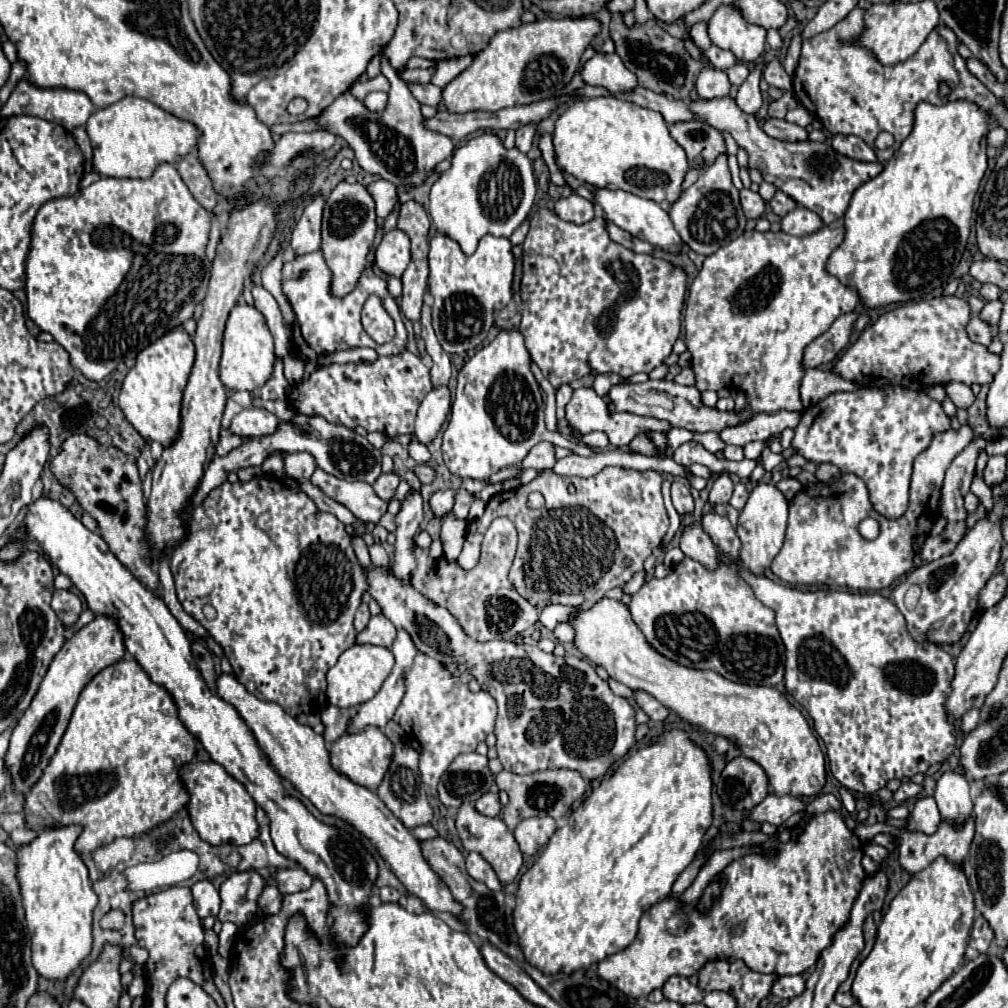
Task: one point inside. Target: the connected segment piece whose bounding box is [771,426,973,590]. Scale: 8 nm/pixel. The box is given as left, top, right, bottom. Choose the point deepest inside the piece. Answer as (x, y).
(823, 546)

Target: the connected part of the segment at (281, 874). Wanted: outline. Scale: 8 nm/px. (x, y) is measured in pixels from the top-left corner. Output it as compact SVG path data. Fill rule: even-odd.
M299 866L287 868L287 870L275 870L273 878L275 878L275 886L279 888L281 894L301 892L301 890L307 890L311 886L309 874L305 874L305 870L301 870Z

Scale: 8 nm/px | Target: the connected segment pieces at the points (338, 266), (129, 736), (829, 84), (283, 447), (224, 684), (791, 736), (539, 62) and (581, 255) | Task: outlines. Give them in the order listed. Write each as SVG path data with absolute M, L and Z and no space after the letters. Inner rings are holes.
M339 182L323 208L321 226L321 252L331 270L331 294L337 298L347 296L359 282L363 270L367 268L367 254L373 246L377 222L375 222L375 202L365 186L359 182Z
M121 660L101 670L81 692L57 752L45 766L45 774L25 796L25 822L35 832L81 824L83 832L75 842L75 850L81 856L93 854L115 838L135 838L167 822L189 802L189 794L179 780L179 768L195 760L195 750L197 738L181 724L171 694L153 684L135 660Z
M855 8L823 34L813 36L803 42L801 62L793 76L793 94L795 98L815 114L829 134L855 134L865 140L865 144L877 154L879 162L887 162L901 142L911 134L915 122L915 108L919 102L929 102L935 106L945 104L947 100L957 98L959 74L953 66L953 56L947 48L947 42L933 30L921 48L897 66L879 64L873 54L861 46L855 46L853 40L861 36L865 10ZM949 82L953 94L949 98L939 98L939 84ZM879 132L889 132L895 138L893 148L877 150L875 138Z
M295 414L291 422L279 422L279 426L273 434L249 438L239 448L231 450L227 456L215 458L209 464L209 468L205 470L199 490L193 496L193 506L197 506L197 502L201 502L201 498L205 498L205 494L209 494L213 488L221 486L227 480L229 472L237 472L237 470L249 468L249 466L261 466L263 460L269 458L273 452L279 452L283 456L293 454L293 452L309 452L321 470L325 470L327 474L333 474L341 480L347 480L347 482L363 480L363 482L373 484L377 480L377 476L381 474L381 450L373 448L365 436L357 434L355 430L351 430L343 424L331 424L321 416Z
M219 674L215 678L215 684L217 696L233 704L241 718L249 722L249 728L253 730L253 734L257 734L257 742L261 742L261 750L269 754L269 760L273 762L273 766L277 766L277 772L285 780L289 780L305 798L309 798L319 812L343 818L361 834L365 834L377 846L379 854L385 858L385 862L403 882L403 886L413 896L421 898L431 910L449 912L453 916L461 914L461 904L453 900L449 888L441 882L441 878L437 878L437 874L433 874L433 870L421 856L419 840L413 838L413 834L403 826L401 820L393 816L393 812L379 800L375 792L351 782L347 776L343 776L331 766L329 750L325 748L323 736L315 734L313 728L299 724L279 704L263 702L251 692L247 692L245 686L233 674Z
M601 598L591 608L573 612L569 624L575 630L573 644L595 666L603 666L613 680L657 698L689 724L725 736L743 752L743 756L763 766L771 790L777 796L791 794L795 798L813 798L823 790L825 758L821 746L801 710L795 708L777 688L737 684L717 672L687 668L665 658L647 642L639 626L633 622L629 608L621 600ZM759 724L767 726L767 740L755 736Z
M545 18L535 20L531 24L521 24L517 28L501 30L491 38L489 46L473 58L473 64L443 88L441 100L449 112L463 114L463 112L497 112L507 106L533 104L551 98L571 82L571 78L579 68L581 54L599 34L599 30L601 24L595 18Z
M537 208L533 212L531 218L531 228L529 234L523 242L523 276L521 276L521 334L525 338L525 346L531 354L531 360L541 368L543 376L553 384L553 388L559 388L561 384L571 384L579 378L583 378L585 374L619 374L623 378L629 378L637 372L645 372L649 374L653 368L661 366L663 360L671 354L671 348L675 344L675 340L679 338L681 332L681 308L683 308L683 300L685 300L685 292L687 292L687 274L683 268L673 266L671 262L663 260L663 258L655 258L655 256L647 256L647 254L637 254L633 250L627 250L625 246L613 242L607 234L607 220L603 216L595 216L593 220L585 222L585 224L573 224L573 222L565 222L561 220L553 210L549 208Z

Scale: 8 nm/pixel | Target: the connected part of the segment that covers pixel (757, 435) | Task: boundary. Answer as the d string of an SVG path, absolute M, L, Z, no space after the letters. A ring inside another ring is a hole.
M781 410L777 414L753 414L745 422L723 428L719 432L719 438L725 444L747 446L753 440L767 440L785 428L795 428L799 418L801 412L787 412L787 410Z

